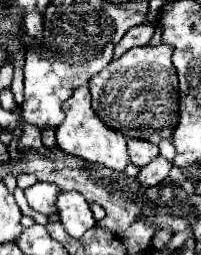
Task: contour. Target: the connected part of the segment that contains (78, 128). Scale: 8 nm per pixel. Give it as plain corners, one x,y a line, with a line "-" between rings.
78,86
74,94
64,102
64,112
66,120
56,128
56,144
60,150
68,154
76,154
78,158
94,164
102,164
110,170
124,170
128,160
128,150
126,150
126,138
118,130
112,130
110,126
104,126
100,118
96,118
96,112
92,112
92,96
88,86

